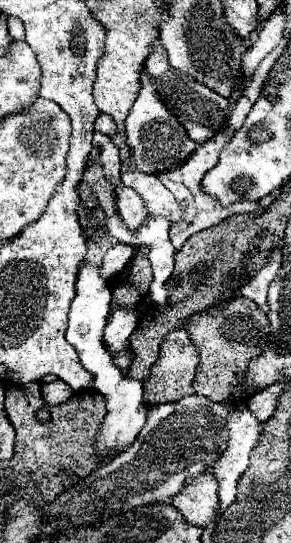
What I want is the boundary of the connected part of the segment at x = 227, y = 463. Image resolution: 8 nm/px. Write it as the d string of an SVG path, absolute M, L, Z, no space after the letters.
M250 410L228 416L228 446L226 452L218 456L218 464L214 464L214 476L220 484L218 514L222 514L236 496L236 482L248 468L248 454L258 442L260 426L262 424L250 414Z

